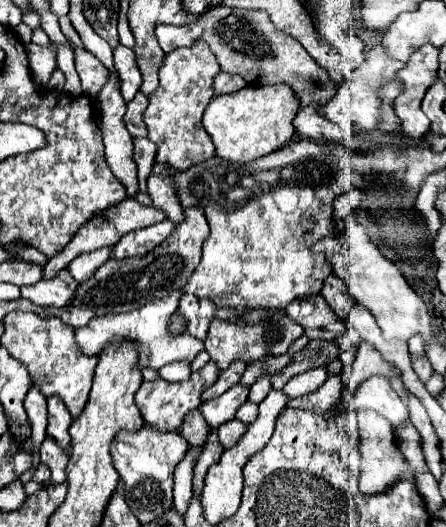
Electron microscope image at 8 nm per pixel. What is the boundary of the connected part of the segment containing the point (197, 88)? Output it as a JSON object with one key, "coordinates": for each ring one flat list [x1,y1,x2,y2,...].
{"coordinates":[[196,40,188,50,174,50,164,56,160,68,160,86,148,96,150,104,144,112,144,122,148,126,148,140,156,144,156,162,170,164,178,172,188,170,216,156,214,144,202,126,202,114,214,92,214,76,220,72,220,64,210,52,204,40]]}

